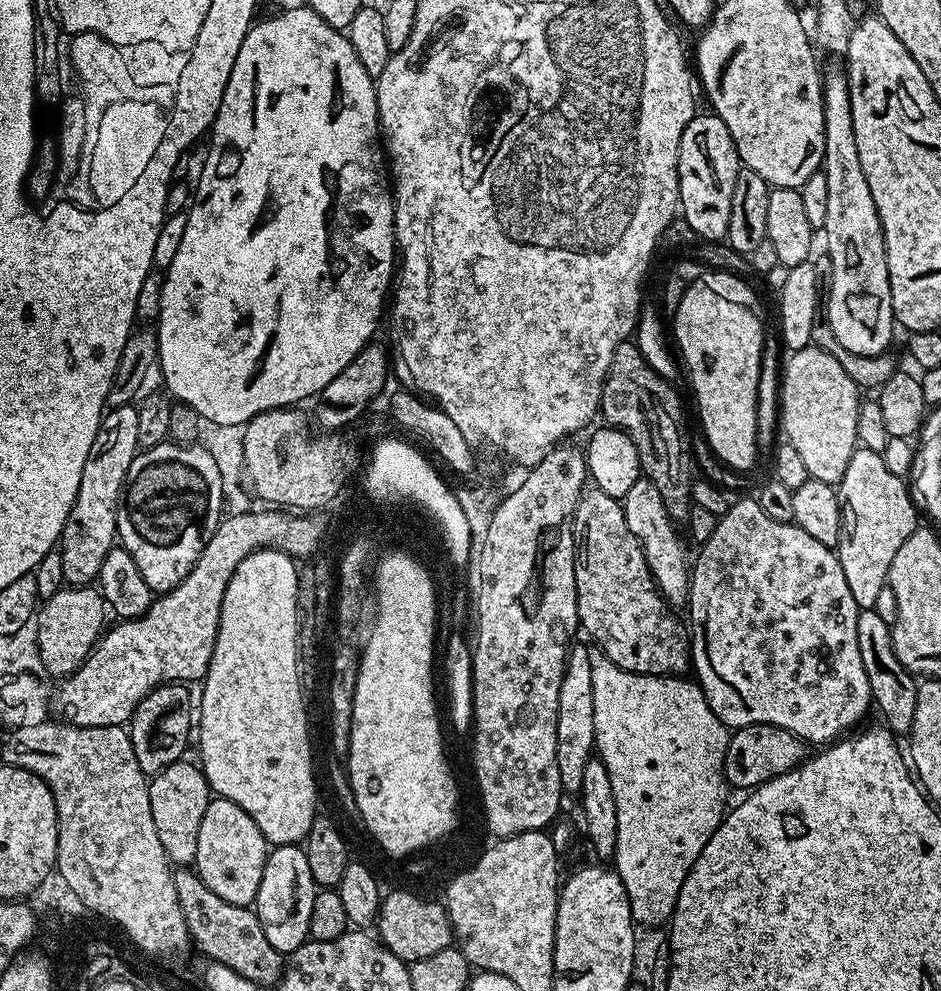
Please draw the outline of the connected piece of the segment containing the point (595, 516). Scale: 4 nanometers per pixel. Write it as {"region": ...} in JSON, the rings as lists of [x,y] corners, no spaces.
{"region":[[[595,486],[589,487],[587,491],[581,495],[578,506],[572,515],[572,533],[574,534],[574,542],[576,543],[576,557],[574,558],[574,586],[576,587],[576,597],[578,598],[578,618],[580,619],[580,628],[590,639],[593,640],[595,647],[606,654],[606,658],[610,658],[610,662],[614,662],[614,666],[618,666],[627,672],[637,672],[639,676],[678,676],[683,677],[684,671],[690,668],[690,632],[686,627],[685,621],[675,616],[673,609],[664,598],[663,592],[660,591],[656,584],[656,579],[652,577],[650,566],[646,562],[646,554],[644,547],[638,542],[638,538],[634,538],[634,534],[630,530],[630,526],[626,526],[626,514],[621,501],[614,499],[610,494],[606,494],[600,488]]]}

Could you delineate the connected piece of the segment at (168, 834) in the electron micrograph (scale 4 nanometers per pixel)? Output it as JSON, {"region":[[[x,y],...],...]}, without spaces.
{"region":[[[185,758],[166,766],[148,785],[150,814],[154,814],[154,830],[158,830],[158,842],[166,850],[169,861],[176,866],[192,866],[198,854],[198,826],[202,826],[202,814],[210,799],[208,779],[199,763]]]}

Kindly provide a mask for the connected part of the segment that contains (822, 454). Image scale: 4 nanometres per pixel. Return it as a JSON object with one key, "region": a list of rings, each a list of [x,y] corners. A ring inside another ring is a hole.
{"region":[[[809,346],[791,353],[787,358],[784,381],[780,384],[780,416],[784,419],[787,443],[792,444],[802,462],[806,462],[811,479],[839,485],[858,447],[856,427],[861,389],[856,387],[850,374],[842,370],[842,362],[838,362],[831,352]]]}

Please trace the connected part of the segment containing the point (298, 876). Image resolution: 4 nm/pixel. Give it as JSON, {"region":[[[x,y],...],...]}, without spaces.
{"region":[[[281,844],[269,851],[268,861],[262,870],[262,886],[258,886],[254,911],[274,950],[291,954],[298,951],[309,939],[310,910],[314,910],[317,891],[314,874],[310,874],[310,862],[306,862],[306,854],[300,844]]]}

